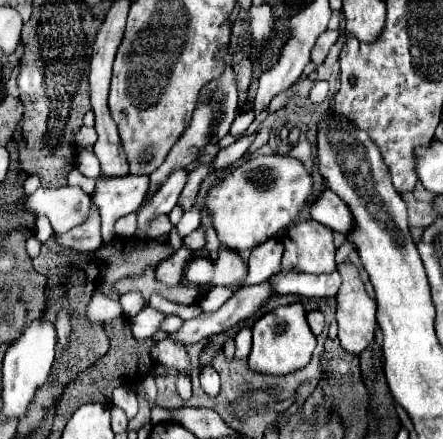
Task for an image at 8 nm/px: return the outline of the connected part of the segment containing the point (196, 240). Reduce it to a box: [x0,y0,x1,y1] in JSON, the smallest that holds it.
[183,227,205,251]

